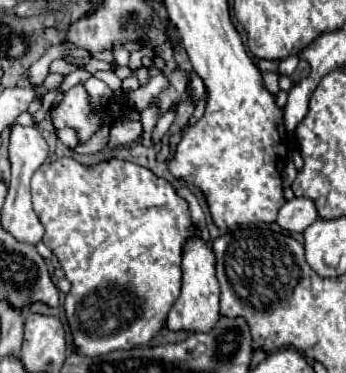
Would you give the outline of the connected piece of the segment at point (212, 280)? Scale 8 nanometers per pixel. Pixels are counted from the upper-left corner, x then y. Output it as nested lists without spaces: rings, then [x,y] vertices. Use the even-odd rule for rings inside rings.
[[[195,226],[195,234],[189,236],[183,244],[181,272],[183,272],[181,296],[169,310],[167,326],[169,326],[169,330],[209,332],[219,320],[219,282],[215,276],[215,252],[211,250],[211,244],[201,240],[197,226]]]

